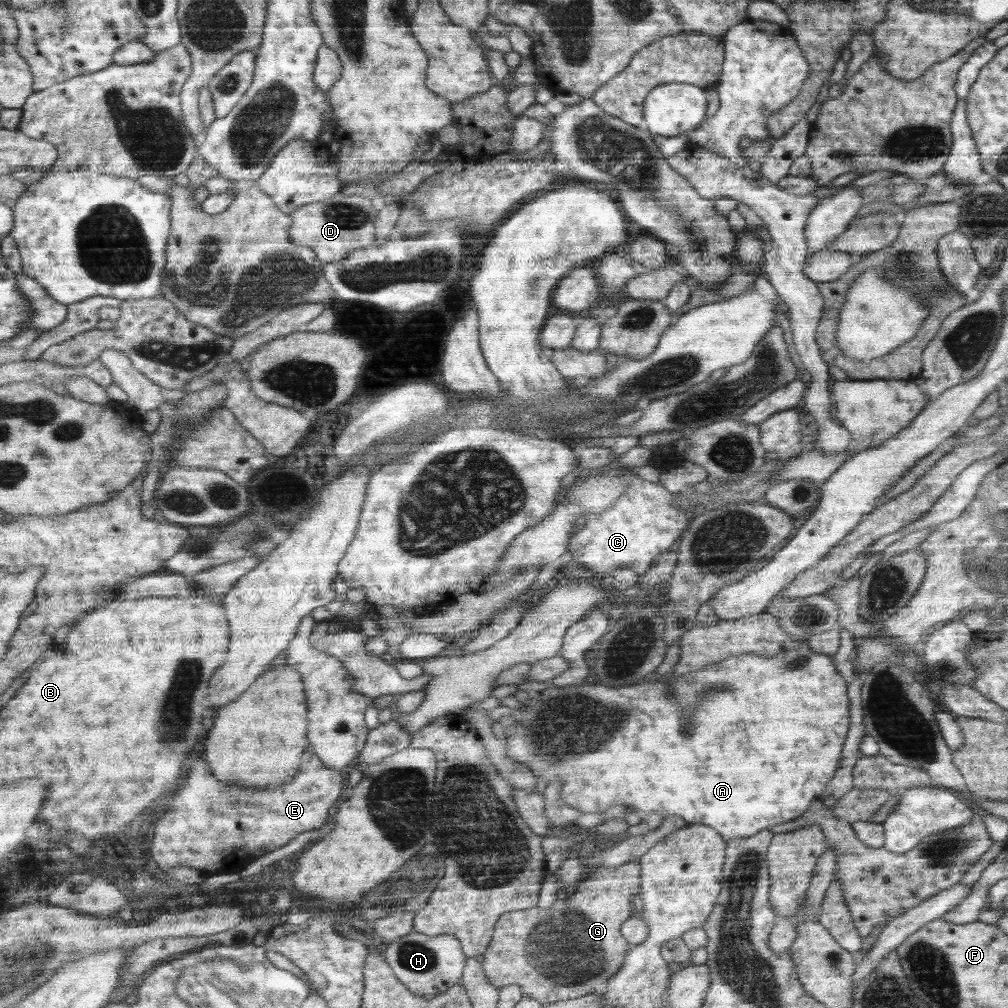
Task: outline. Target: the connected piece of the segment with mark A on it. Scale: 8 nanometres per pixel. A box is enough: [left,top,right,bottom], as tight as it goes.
[506,642,850,839]

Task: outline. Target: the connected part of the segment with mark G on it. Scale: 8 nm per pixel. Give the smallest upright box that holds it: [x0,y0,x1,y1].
[481,858,641,1005]

